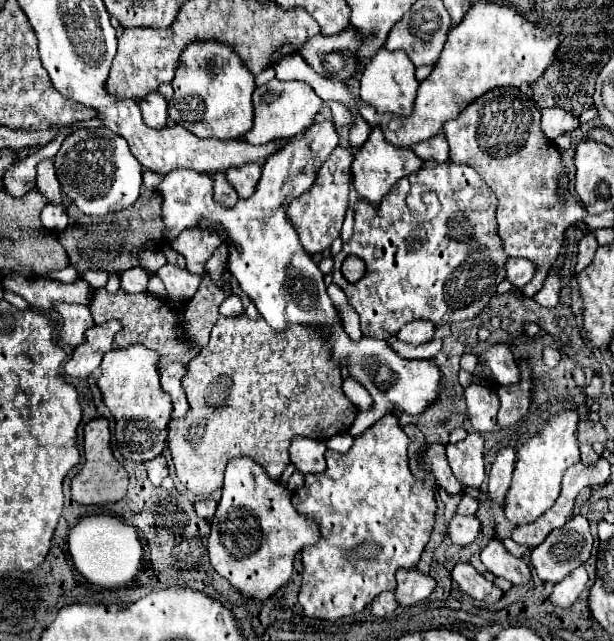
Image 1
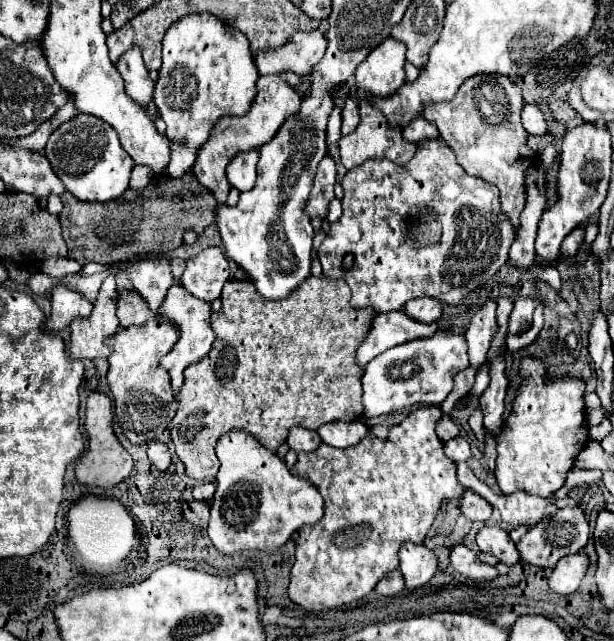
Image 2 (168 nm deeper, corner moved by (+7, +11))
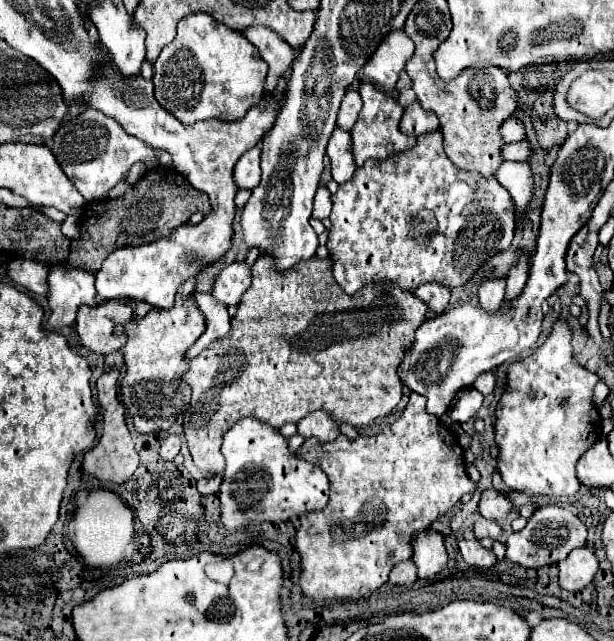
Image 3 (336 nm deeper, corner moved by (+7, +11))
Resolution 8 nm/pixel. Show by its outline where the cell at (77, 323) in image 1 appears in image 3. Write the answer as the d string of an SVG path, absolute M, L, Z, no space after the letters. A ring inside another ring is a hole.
M66 262L50 266L48 274L48 304L52 310L50 326L72 326L82 304L96 306L98 294L94 288L94 274L84 268L72 268Z

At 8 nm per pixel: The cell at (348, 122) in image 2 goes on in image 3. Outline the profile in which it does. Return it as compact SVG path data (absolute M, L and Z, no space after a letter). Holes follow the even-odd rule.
M350 88L342 100L342 106L340 106L340 112L338 112L338 126L342 130L350 130L356 120L358 120L358 114L360 114L360 108L362 108L362 100L360 100L360 94L358 90Z

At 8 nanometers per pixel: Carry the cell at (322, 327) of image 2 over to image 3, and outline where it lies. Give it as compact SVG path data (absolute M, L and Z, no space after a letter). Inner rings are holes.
M260 254L252 266L252 284L244 292L238 312L232 318L230 332L204 348L184 374L184 382L192 386L192 400L184 420L194 464L200 470L222 474L222 436L244 416L254 416L262 422L282 428L288 422L298 422L306 414L326 410L334 420L366 426L378 416L386 416L402 398L398 366L404 352L412 346L416 328L426 320L428 306L412 292L396 288L392 282L368 284L356 296L348 296L332 276L332 260L316 258L276 272L272 258Z

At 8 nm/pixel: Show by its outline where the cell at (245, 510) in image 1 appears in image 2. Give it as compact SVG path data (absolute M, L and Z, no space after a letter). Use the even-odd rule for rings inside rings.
M238 430L228 432L228 436L222 436L218 440L216 456L220 460L220 470L216 474L216 492L210 502L208 536L220 554L234 556L236 552L250 552L250 550L262 554L278 554L294 532L298 532L302 526L312 526L322 518L324 502L316 486L302 478L292 476L284 460L268 452L264 446L260 448L260 444L250 434Z

